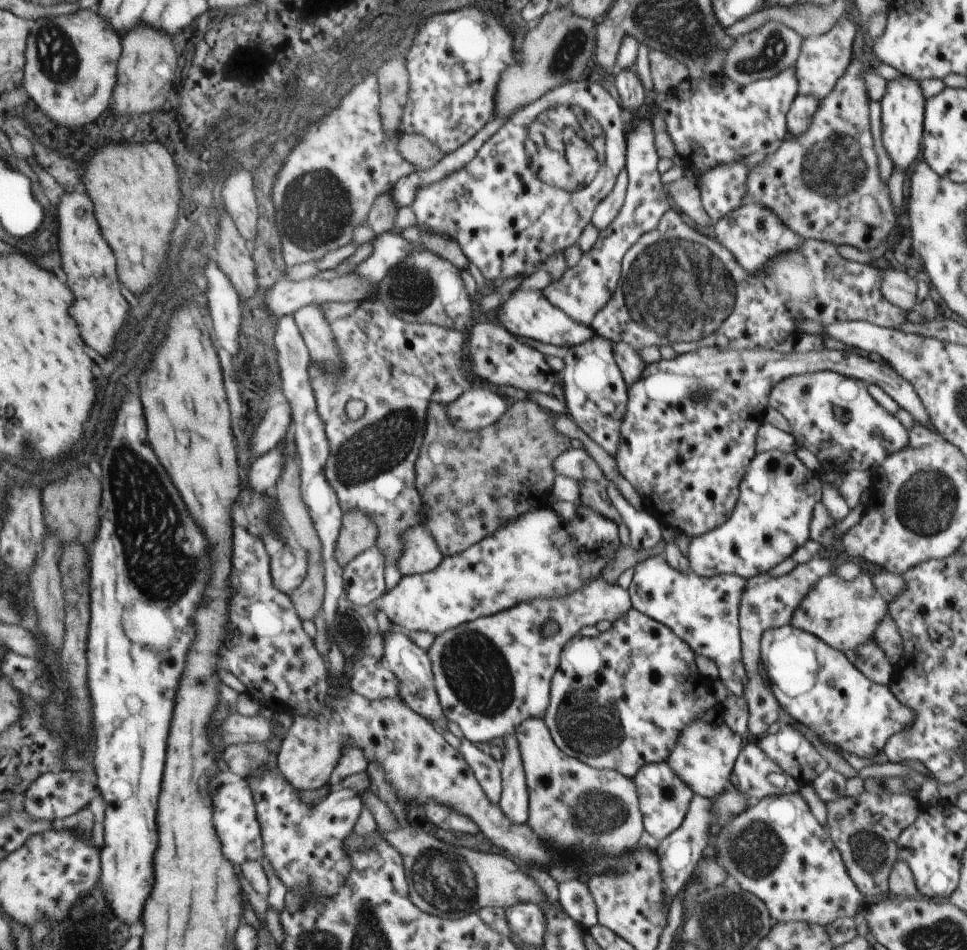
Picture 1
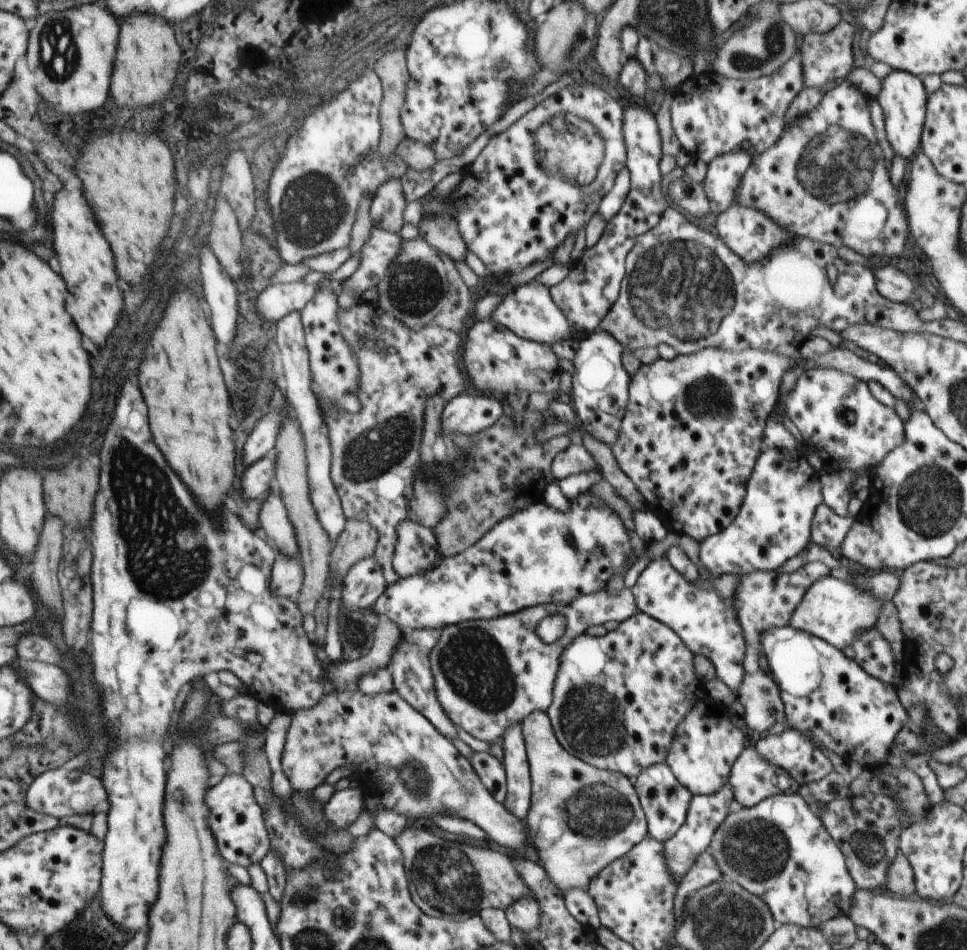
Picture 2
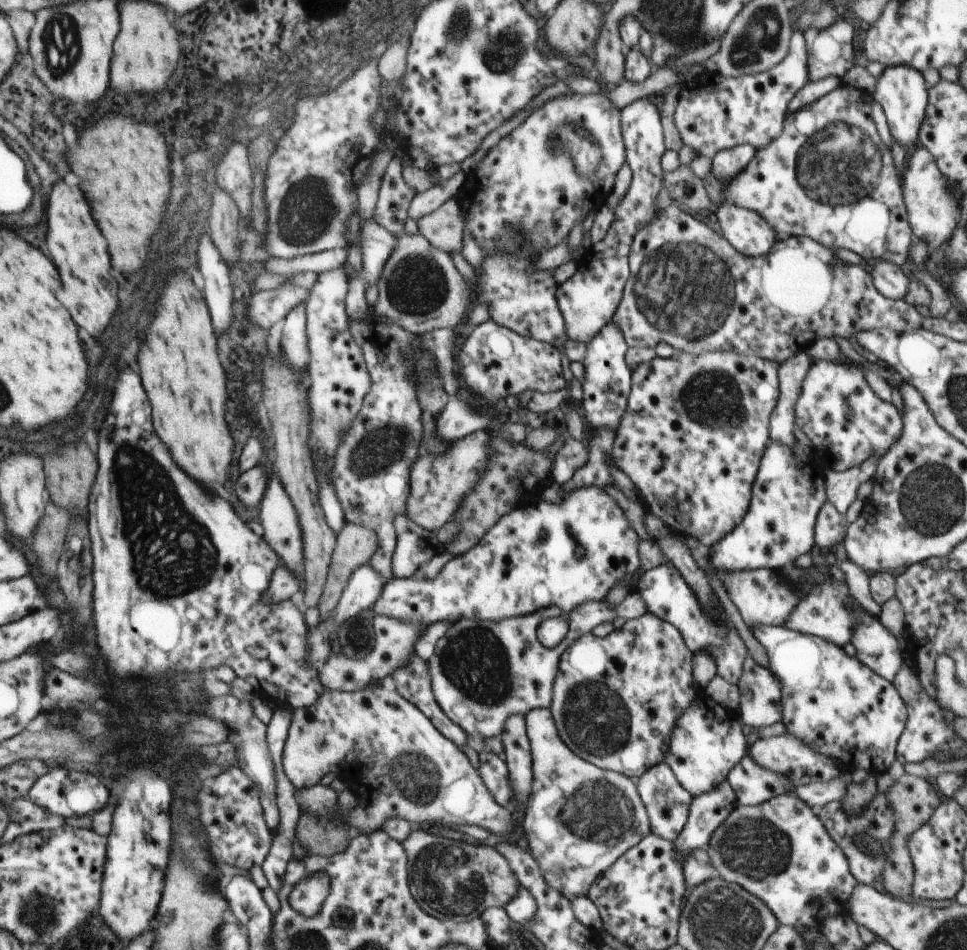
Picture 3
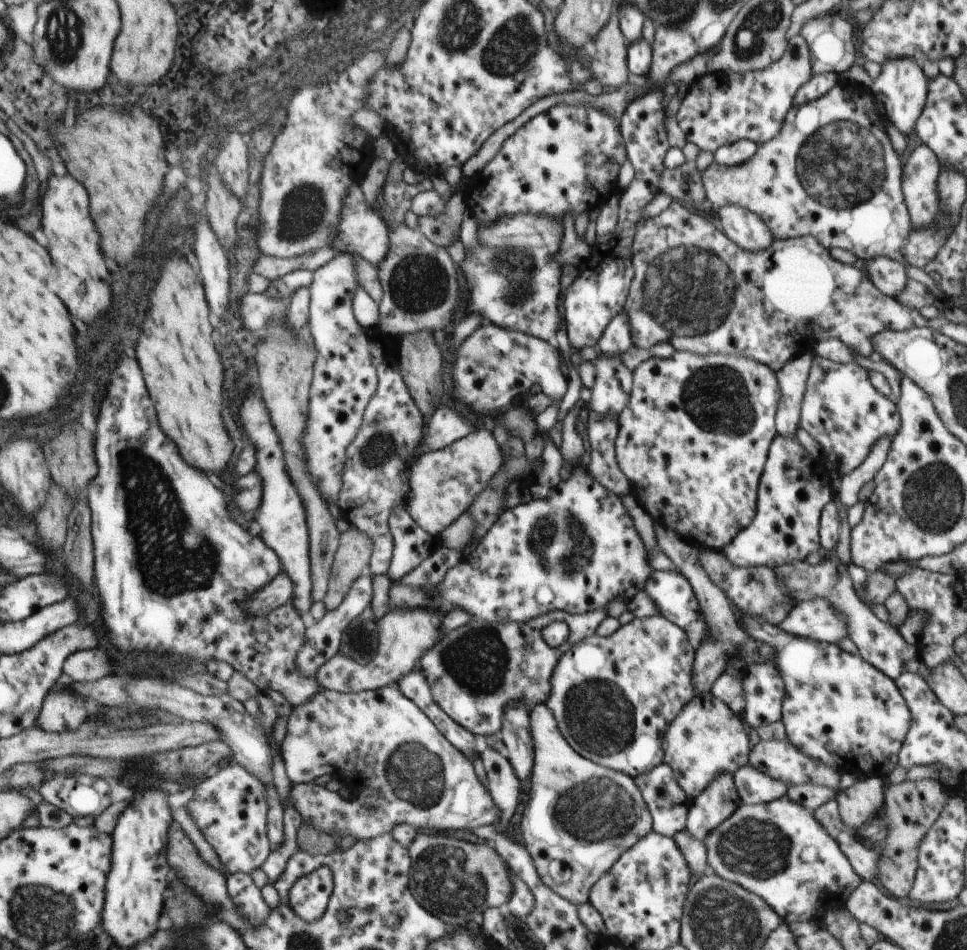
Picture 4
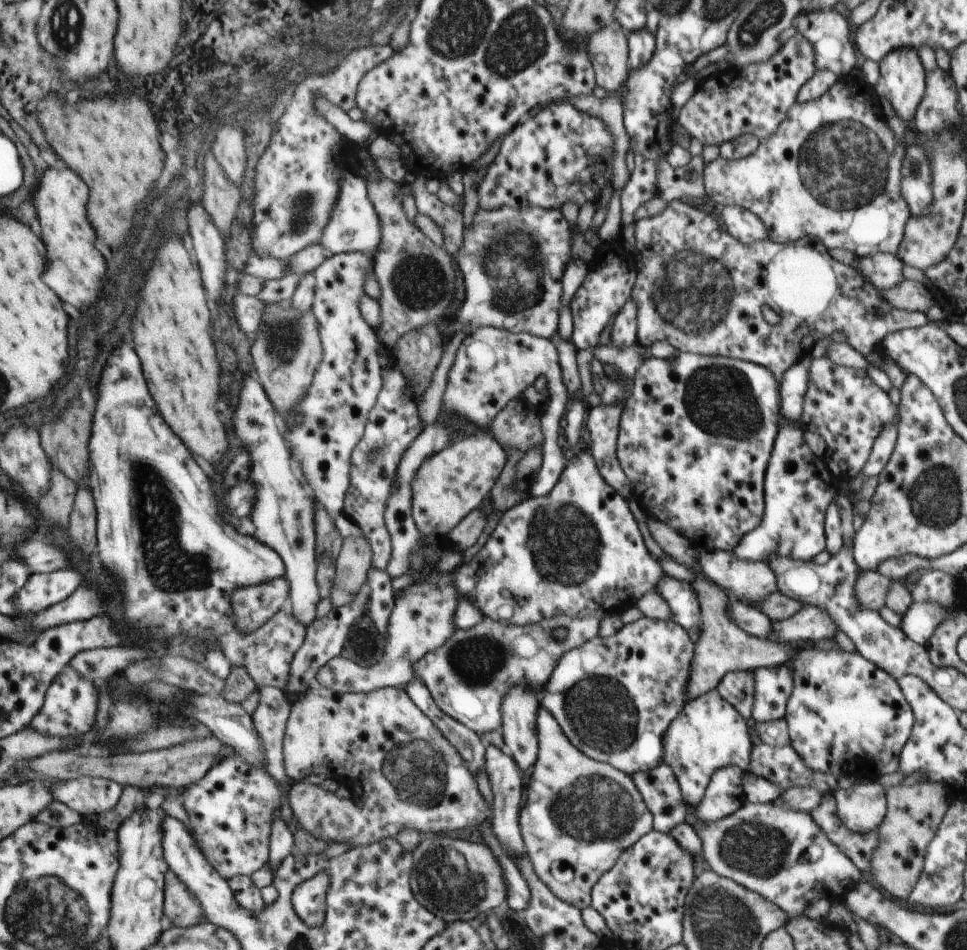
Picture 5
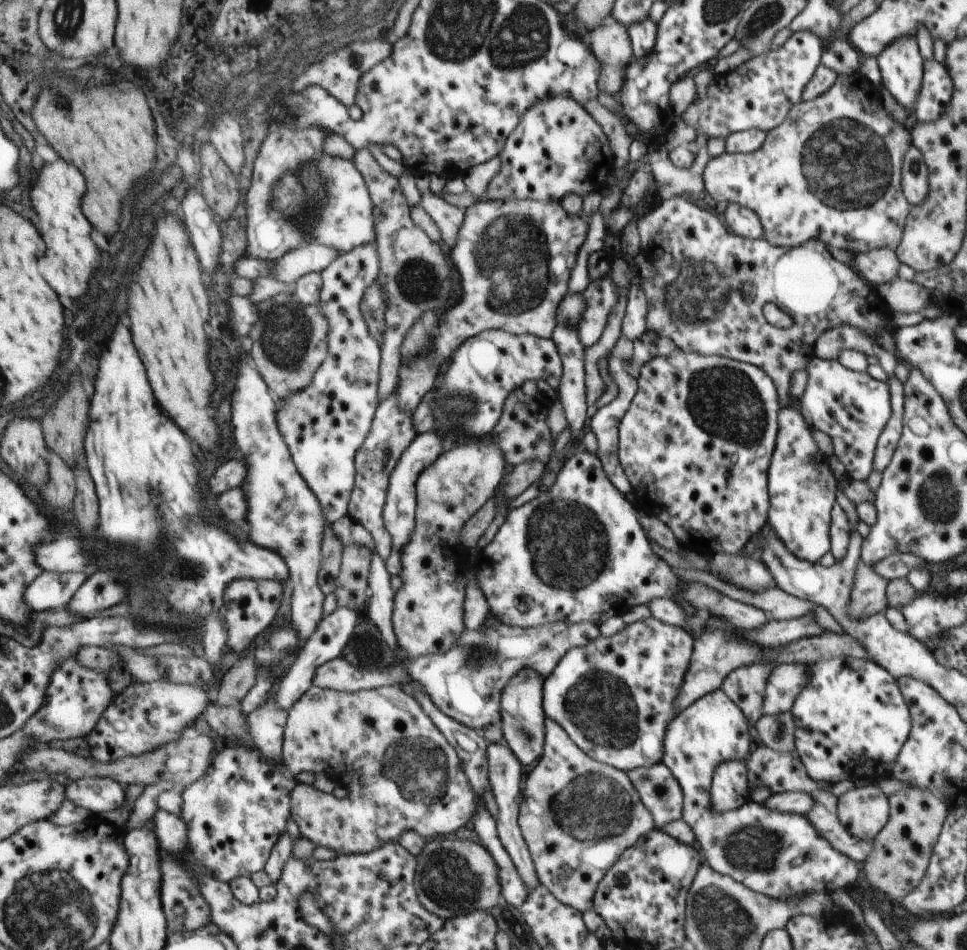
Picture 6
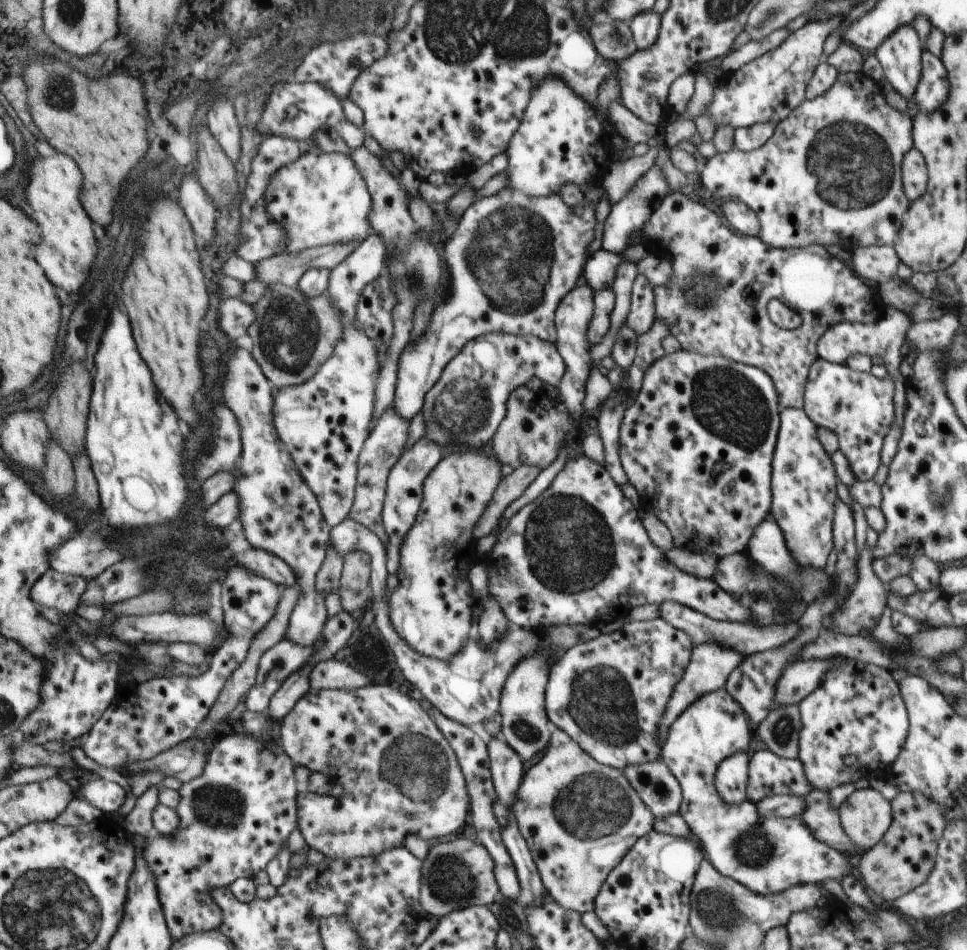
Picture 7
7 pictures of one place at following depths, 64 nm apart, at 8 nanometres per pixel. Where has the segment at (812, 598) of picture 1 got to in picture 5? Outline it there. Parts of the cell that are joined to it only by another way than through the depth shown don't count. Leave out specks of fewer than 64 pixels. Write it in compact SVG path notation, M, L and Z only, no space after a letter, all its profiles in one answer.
M807 604L804 610L796 612L792 618L774 622L774 636L778 642L798 642L798 640L824 640L835 638L836 624L825 610Z

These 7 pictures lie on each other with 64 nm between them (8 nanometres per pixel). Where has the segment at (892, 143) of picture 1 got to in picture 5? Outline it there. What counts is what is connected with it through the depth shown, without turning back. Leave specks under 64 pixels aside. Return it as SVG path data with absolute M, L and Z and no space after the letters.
M914 48L896 50L894 53L888 53L885 58L879 62L880 78L875 85L877 96L880 100L888 99L894 112L904 120L907 125L912 125L912 120L917 116L917 110L924 100L924 90L928 90L924 78L924 64L921 62L920 54Z

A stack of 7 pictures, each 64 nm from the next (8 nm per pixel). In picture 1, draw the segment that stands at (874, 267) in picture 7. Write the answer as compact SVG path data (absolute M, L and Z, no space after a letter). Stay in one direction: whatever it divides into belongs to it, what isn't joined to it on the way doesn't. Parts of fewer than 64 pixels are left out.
M893 266L886 270L882 269L880 292L886 300L908 313L914 309L918 302L916 282L906 272L898 272Z

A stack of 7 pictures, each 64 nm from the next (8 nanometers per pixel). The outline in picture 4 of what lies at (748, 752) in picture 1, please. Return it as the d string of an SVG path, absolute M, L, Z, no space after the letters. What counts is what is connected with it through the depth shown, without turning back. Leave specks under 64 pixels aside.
M747 760L734 771L734 786L743 806L768 804L782 798L788 792L788 785L780 780L774 780L766 772L752 768Z

